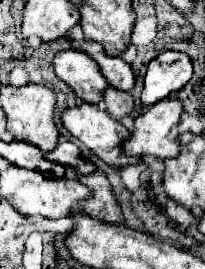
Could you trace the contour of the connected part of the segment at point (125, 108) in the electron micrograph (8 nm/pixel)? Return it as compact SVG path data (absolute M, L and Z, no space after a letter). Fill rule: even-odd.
M106 87L104 91L104 99L102 99L102 107L114 117L120 119L124 115L130 115L134 111L134 99L128 91L120 91L114 87Z

